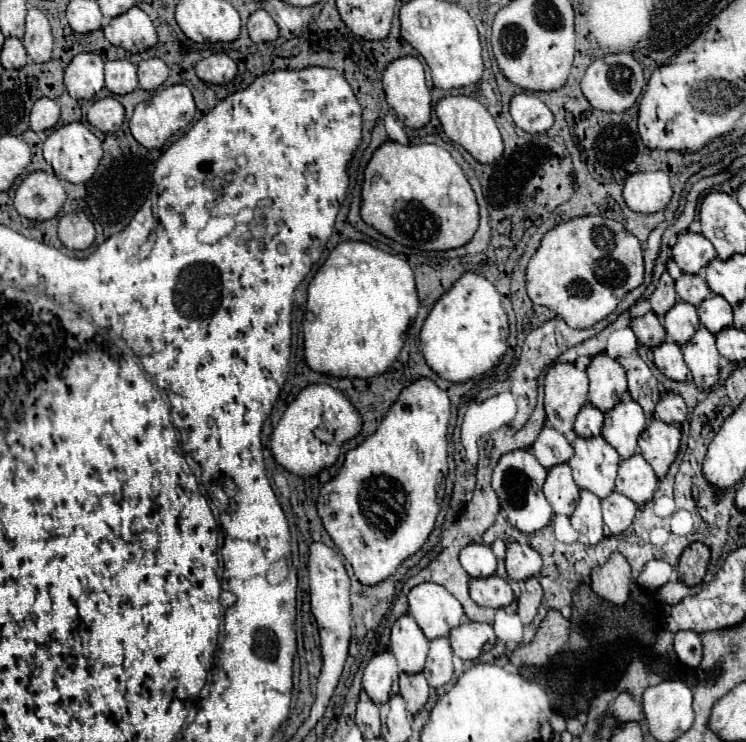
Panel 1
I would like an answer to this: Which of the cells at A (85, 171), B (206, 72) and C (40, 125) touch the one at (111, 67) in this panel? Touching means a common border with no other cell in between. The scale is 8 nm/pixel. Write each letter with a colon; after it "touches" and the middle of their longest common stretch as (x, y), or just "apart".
A: apart
B: apart
C: apart

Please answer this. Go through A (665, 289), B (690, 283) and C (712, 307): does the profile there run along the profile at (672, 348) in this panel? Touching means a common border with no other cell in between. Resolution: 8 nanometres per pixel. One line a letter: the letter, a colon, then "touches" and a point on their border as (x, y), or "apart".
A: apart
B: apart
C: apart

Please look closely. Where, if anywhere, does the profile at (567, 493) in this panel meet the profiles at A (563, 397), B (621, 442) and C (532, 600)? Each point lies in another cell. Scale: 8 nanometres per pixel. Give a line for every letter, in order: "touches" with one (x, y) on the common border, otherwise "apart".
A: apart
B: apart
C: apart

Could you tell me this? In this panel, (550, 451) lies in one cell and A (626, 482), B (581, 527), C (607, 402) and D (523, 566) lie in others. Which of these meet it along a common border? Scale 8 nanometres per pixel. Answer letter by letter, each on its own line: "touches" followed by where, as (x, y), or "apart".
A: apart
B: apart
C: apart
D: apart

